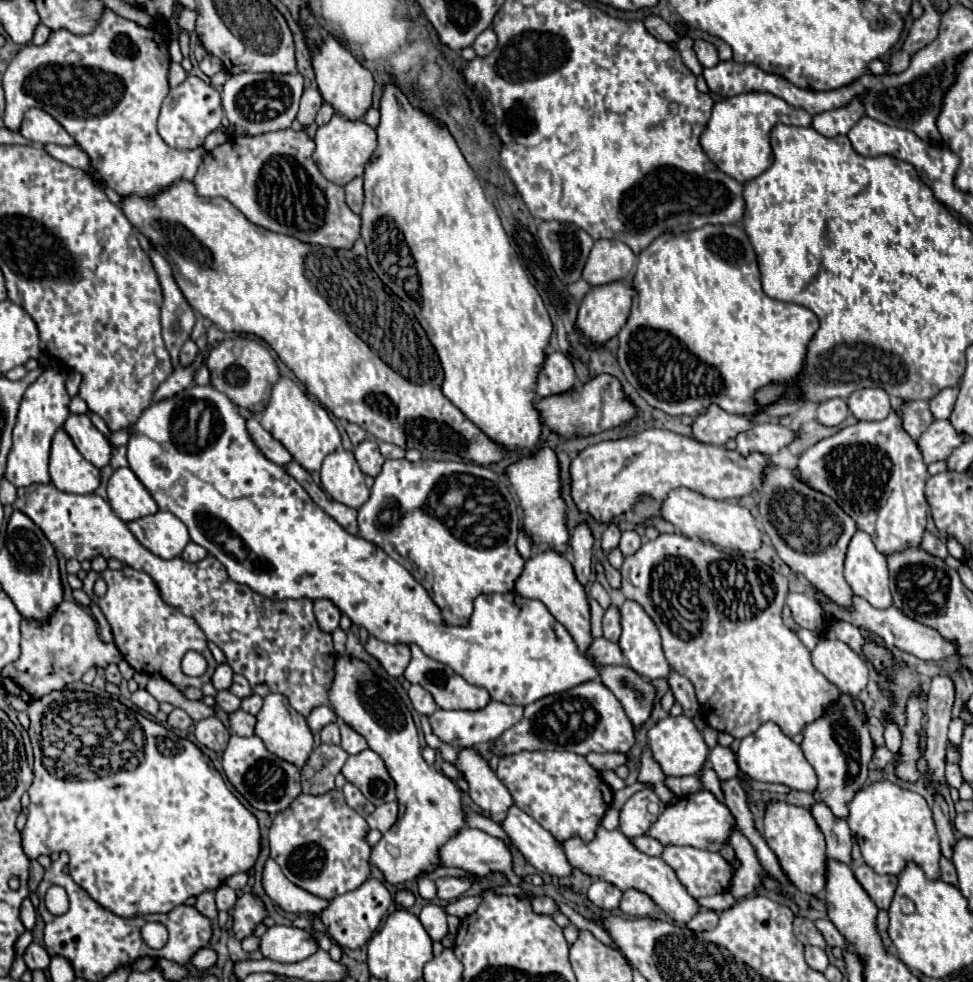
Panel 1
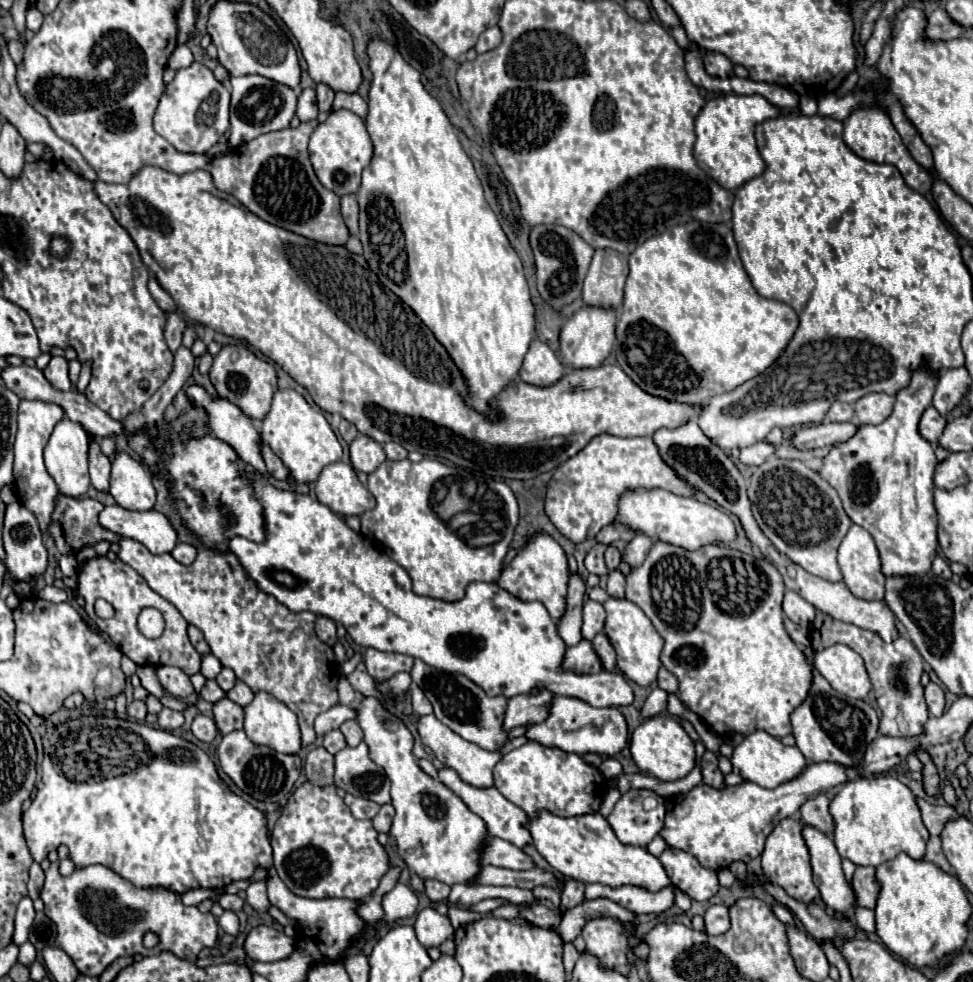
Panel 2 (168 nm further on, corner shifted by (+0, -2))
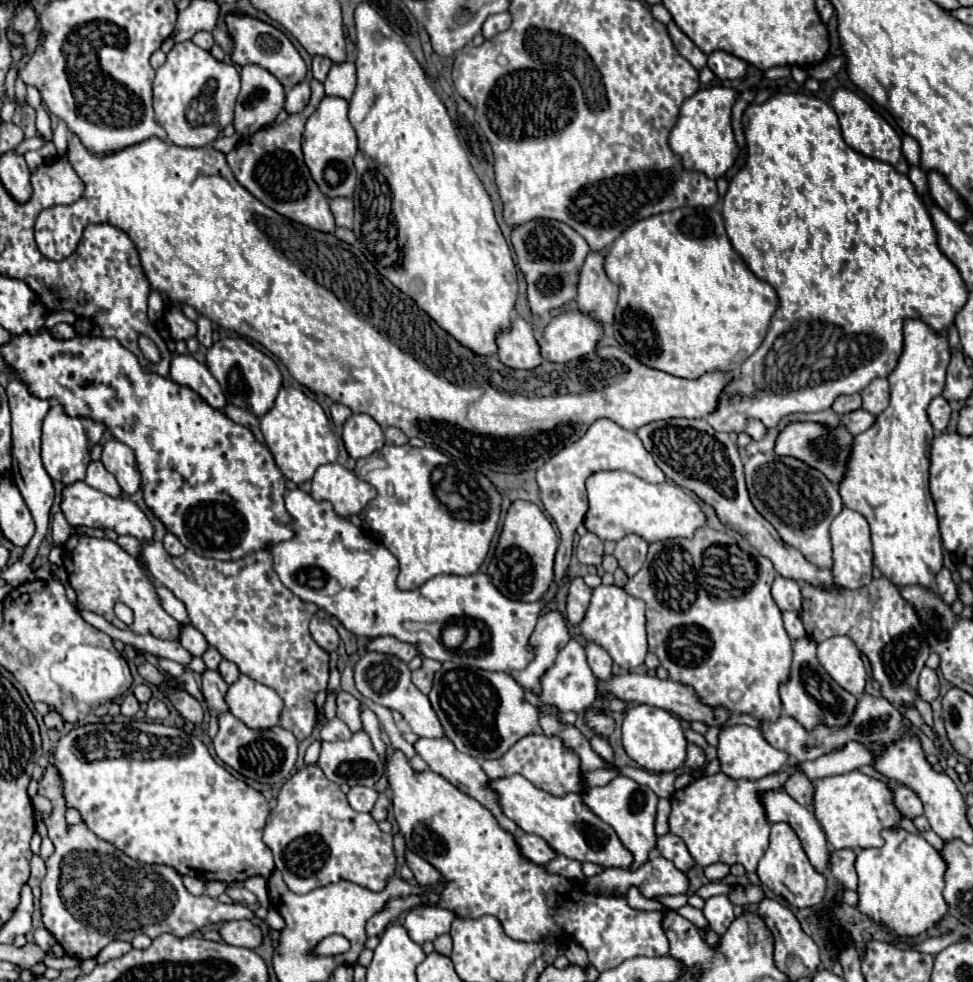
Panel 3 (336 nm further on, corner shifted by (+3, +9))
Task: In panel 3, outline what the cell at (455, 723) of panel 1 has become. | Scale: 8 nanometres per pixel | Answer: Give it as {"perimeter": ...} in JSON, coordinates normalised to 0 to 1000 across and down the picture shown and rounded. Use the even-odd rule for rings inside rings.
{"perimeter":[[[585,653],[572,667],[572,675],[570,679],[566,679],[558,691],[556,691],[556,698],[558,698],[558,704],[556,708],[552,710],[550,706],[546,704],[540,704],[540,710],[546,718],[572,718],[577,724],[599,724],[603,720],[607,720],[607,716],[614,712],[614,691],[609,687],[609,683],[605,681],[603,677],[603,671],[601,671],[601,661],[597,655],[593,653]]]}

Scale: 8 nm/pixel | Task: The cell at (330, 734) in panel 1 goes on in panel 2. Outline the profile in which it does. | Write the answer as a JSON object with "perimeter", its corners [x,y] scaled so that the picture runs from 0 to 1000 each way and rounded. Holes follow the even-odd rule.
{"perimeter":[[[341,743],[341,745],[337,745],[335,749],[333,749],[333,758],[331,758],[337,766],[341,766],[341,768],[345,768],[345,766],[349,766],[354,760],[356,760],[356,754],[354,754],[354,749],[351,749],[351,745],[349,743]]]}

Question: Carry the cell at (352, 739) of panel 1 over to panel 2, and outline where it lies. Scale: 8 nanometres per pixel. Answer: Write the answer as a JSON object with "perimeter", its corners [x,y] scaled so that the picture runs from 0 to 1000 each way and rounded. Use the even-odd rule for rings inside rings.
{"perimeter":[[[356,733],[351,739],[349,739],[349,745],[356,749],[356,756],[358,760],[368,760],[372,754],[374,754],[374,747],[372,747],[372,741],[368,739],[366,733]]]}

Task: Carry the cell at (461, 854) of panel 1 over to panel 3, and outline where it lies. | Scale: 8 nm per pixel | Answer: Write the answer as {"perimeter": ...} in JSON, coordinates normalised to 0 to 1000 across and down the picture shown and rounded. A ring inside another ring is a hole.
{"perimeter":[[[535,850],[531,854],[533,863],[535,863],[535,869],[548,877],[548,879],[554,879],[554,881],[560,881],[564,877],[568,877],[568,873],[572,873],[572,869],[564,863],[564,858],[560,854],[556,854],[554,850]]]}

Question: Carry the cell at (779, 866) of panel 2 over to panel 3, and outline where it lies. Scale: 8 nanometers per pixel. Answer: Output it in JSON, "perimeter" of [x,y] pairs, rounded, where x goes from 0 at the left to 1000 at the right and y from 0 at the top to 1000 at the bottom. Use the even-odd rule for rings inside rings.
{"perimeter":[[[797,838],[792,842],[792,860],[786,867],[786,871],[780,877],[778,891],[786,903],[790,903],[797,911],[809,915],[815,924],[838,924],[846,918],[850,907],[850,895],[846,889],[842,889],[829,875],[821,852],[809,838]]]}

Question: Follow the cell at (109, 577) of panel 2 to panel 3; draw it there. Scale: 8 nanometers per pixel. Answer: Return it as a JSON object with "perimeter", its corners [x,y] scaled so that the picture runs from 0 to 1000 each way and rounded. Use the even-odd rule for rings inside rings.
{"perimeter":[[[77,543],[65,553],[63,559],[65,559],[65,573],[71,586],[71,596],[77,600],[79,614],[83,620],[108,628],[114,636],[122,641],[137,641],[139,645],[145,647],[155,645],[161,651],[184,651],[186,636],[165,618],[157,592],[149,586],[143,571],[135,567],[131,561],[126,561],[118,551]],[[118,614],[128,614],[131,618],[135,618],[139,626],[135,638],[131,638],[126,632],[118,628],[116,624]]]}

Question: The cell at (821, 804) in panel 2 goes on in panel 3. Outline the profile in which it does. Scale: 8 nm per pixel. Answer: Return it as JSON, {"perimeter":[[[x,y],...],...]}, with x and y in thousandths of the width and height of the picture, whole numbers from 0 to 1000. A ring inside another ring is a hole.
{"perimeter":[[[821,783],[815,787],[815,791],[811,791],[811,795],[807,795],[805,805],[809,805],[825,822],[834,822],[836,818],[836,797]]]}

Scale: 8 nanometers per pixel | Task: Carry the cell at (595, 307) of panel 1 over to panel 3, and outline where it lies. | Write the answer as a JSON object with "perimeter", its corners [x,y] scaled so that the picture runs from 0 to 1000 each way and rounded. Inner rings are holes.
{"perimeter":[[[583,317],[570,323],[554,345],[556,364],[568,370],[583,370],[612,355],[620,335],[597,317]]]}

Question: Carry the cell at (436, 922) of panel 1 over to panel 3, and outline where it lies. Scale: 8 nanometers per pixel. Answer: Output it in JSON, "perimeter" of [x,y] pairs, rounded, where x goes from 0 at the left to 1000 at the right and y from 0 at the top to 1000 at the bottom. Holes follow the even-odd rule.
{"perimeter":[[[429,922],[418,930],[414,944],[418,946],[420,954],[429,962],[435,962],[437,958],[447,958],[451,952],[461,950],[466,936],[468,936],[466,930],[459,926],[451,926],[443,922]]]}

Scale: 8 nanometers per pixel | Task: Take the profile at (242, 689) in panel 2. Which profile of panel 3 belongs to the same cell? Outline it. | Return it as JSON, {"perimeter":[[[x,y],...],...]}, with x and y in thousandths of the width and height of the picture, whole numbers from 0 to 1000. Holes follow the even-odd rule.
{"perimeter":[[[227,671],[223,683],[227,685],[227,689],[229,689],[233,696],[239,696],[239,693],[246,689],[246,681],[244,681],[244,677],[242,677],[239,673],[233,673],[233,671]]]}

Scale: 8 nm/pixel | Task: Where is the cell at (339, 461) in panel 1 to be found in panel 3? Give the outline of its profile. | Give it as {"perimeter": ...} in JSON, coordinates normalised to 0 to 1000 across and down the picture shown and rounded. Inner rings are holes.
{"perimeter":[[[348,471],[330,474],[324,480],[320,506],[324,510],[338,510],[348,526],[361,526],[371,522],[371,518],[385,506],[385,498],[365,486],[363,480]]]}

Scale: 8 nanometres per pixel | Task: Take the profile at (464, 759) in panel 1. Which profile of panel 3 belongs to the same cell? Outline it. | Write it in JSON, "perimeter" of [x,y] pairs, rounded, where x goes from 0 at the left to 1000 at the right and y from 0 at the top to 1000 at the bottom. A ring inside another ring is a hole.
{"perimeter":[[[377,663],[367,675],[365,675],[365,698],[369,706],[377,712],[381,712],[387,718],[394,718],[398,722],[406,722],[414,728],[414,732],[420,736],[422,744],[431,751],[453,751],[455,740],[445,726],[445,720],[424,696],[422,696],[422,683],[418,675],[414,675],[410,669],[387,665],[387,663]]]}

